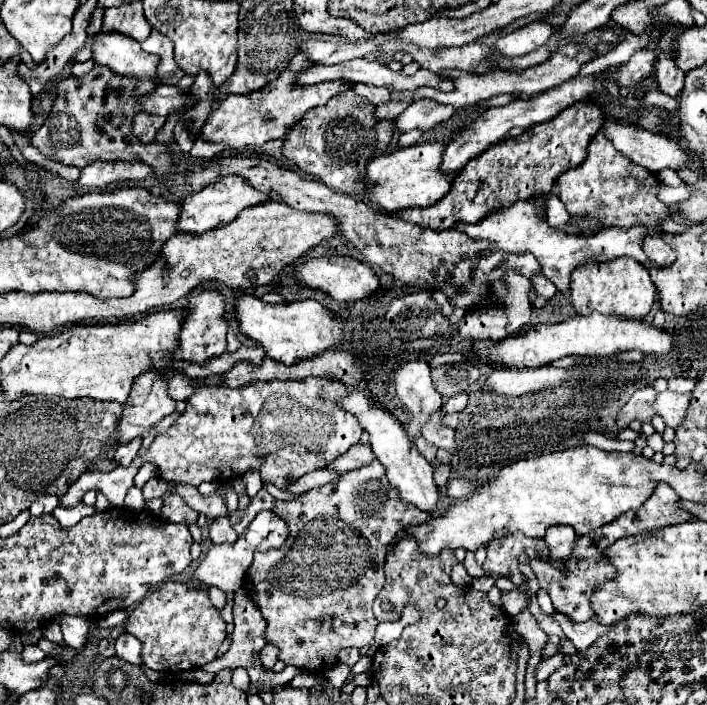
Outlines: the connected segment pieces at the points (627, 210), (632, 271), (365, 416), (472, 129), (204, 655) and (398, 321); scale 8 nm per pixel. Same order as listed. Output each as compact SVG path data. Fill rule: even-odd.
M602 130L592 138L584 164L558 176L556 188L558 198L570 212L568 226L580 228L582 234L592 234L600 228L632 228L642 224L646 228L644 254L658 268L666 268L676 260L674 250L662 238L662 222L672 218L672 210L658 200L658 190L662 188L660 180L650 170L622 156Z
M614 258L608 262L588 260L572 272L572 306L580 316L588 316L592 312L600 314L616 314L624 318L644 318L654 300L656 288L650 280L650 272L646 266L636 262L634 258Z
M348 386L348 392L346 392L344 398L340 398L340 402L348 412L352 412L358 418L360 426L370 434L372 452L384 464L386 478L388 478L390 486L398 488L400 500L414 504L418 510L422 510L430 516L436 516L440 494L438 494L438 486L432 480L434 468L416 452L416 446L408 440L404 426L382 406L372 406L372 402L364 396L364 392L360 388Z
M586 76L586 78L572 78L560 86L556 86L554 90L548 90L548 92L540 92L536 96L530 96L526 100L514 100L506 106L500 106L500 108L488 108L484 110L468 128L460 130L458 134L452 136L450 144L446 144L444 148L444 156L442 156L442 162L440 162L440 172L442 174L458 174L466 164L468 160L480 156L486 148L490 148L492 144L500 142L510 128L532 128L536 124L542 124L542 122L548 122L552 120L556 114L560 114L564 108L568 108L570 104L578 102L578 100L588 100L592 98L594 94L600 94L604 92L602 84L596 82L594 76Z
M164 582L158 590L142 598L128 616L126 630L142 640L144 664L158 672L178 672L198 668L216 658L220 644L226 638L226 622L220 610L212 606L208 590L188 586L186 582Z
M420 290L404 298L394 298L386 312L384 324L388 334L402 342L442 336L456 330L444 320L438 306L430 300L428 290Z

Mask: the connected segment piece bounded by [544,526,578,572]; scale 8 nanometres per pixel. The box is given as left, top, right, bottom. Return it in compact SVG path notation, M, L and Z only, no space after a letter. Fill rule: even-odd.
M568 526L550 528L548 536L544 536L544 542L546 542L548 548L550 548L552 560L558 560L558 562L560 562L560 572L566 572L566 568L568 568L568 560L570 560L570 556L572 556L576 538L578 538L578 536L576 536L574 528L568 528Z

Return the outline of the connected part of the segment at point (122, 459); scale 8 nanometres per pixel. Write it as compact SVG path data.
M136 438L136 440L132 440L130 444L118 446L118 448L116 448L116 454L114 454L116 464L120 464L120 466L124 466L124 468L128 468L128 466L132 464L132 460L136 458L136 452L138 452L140 444L142 444L142 438Z

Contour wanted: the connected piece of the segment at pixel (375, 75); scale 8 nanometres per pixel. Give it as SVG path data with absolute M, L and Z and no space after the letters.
M356 58L338 66L316 66L310 72L304 72L300 76L300 84L316 84L320 80L350 80L350 82L364 82L374 86L386 86L388 90L412 90L420 86L436 86L440 90L448 92L448 82L440 80L434 72L418 70L412 76L406 76L402 72L390 70L386 64L380 64L376 60Z

